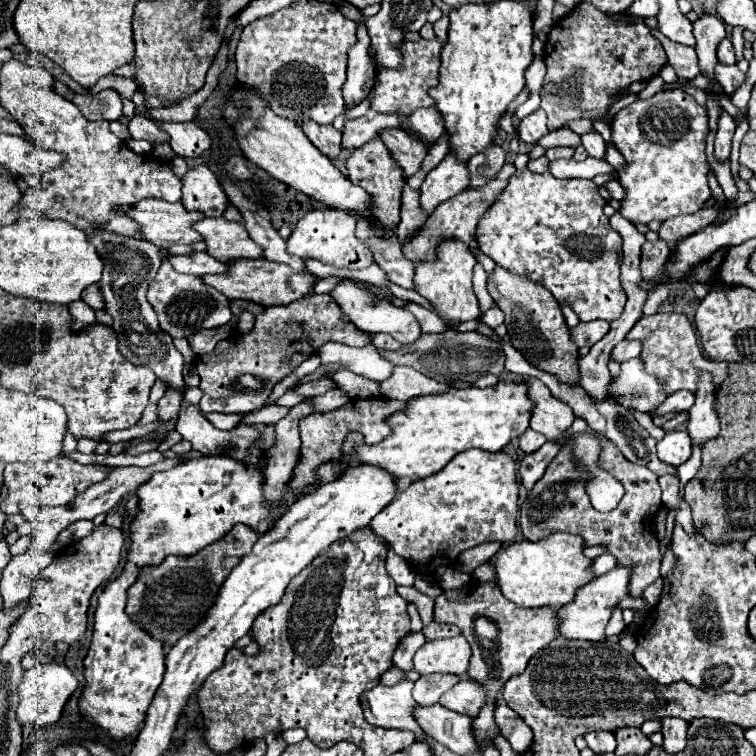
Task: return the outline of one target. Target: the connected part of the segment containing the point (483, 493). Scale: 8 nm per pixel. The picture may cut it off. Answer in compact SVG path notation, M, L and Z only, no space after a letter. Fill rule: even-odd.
M459 452L441 472L437 472L437 474L425 478L425 480L415 480L407 490L399 492L399 494L395 496L395 500L371 520L371 528L373 528L373 532L377 532L379 536L383 536L383 538L389 542L389 548L393 548L393 552L395 552L397 556L401 556L407 564L411 564L415 570L419 568L419 571L426 576L427 572L432 576L436 568L455 562L457 556L459 556L461 552L469 550L469 548L475 548L475 546L485 544L485 542L495 542L495 540L497 540L497 542L513 542L513 538L517 536L517 516L519 516L517 498L519 498L517 468L515 468L515 462L511 460L511 456L507 456L505 452L495 452L495 454L489 454L489 452Z

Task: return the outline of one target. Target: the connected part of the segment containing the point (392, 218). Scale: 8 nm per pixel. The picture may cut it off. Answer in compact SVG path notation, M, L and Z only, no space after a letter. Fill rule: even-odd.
M373 138L365 146L357 148L349 156L349 160L345 162L345 166L347 166L347 178L353 184L361 186L371 196L371 200L373 200L373 206L371 208L373 208L373 214L377 216L377 220L385 228L389 228L393 224L397 226L399 220L401 220L399 212L401 212L401 180L403 180L403 170L389 156L389 150L385 148L385 144L381 144L381 140L377 140L377 138Z

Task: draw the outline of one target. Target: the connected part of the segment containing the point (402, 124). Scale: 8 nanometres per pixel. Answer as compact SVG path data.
M421 38L419 42L403 42L399 46L399 50L403 54L403 64L399 68L377 70L375 86L371 88L371 94L367 96L373 110L377 110L381 114L397 114L399 116L399 128L403 128L415 140L419 140L419 136L409 130L407 118L417 108L431 108L433 102L435 102L429 96L429 88L439 84L439 54L441 54L441 48L443 48L443 44L439 40L423 40Z

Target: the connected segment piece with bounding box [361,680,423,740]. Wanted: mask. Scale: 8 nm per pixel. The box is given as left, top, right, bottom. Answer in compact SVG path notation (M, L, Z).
M401 680L393 686L377 686L363 694L361 706L365 712L365 718L369 724L381 726L381 728L397 728L397 730L409 730L415 734L417 740L423 740L421 728L417 728L417 722L413 720L413 682Z

